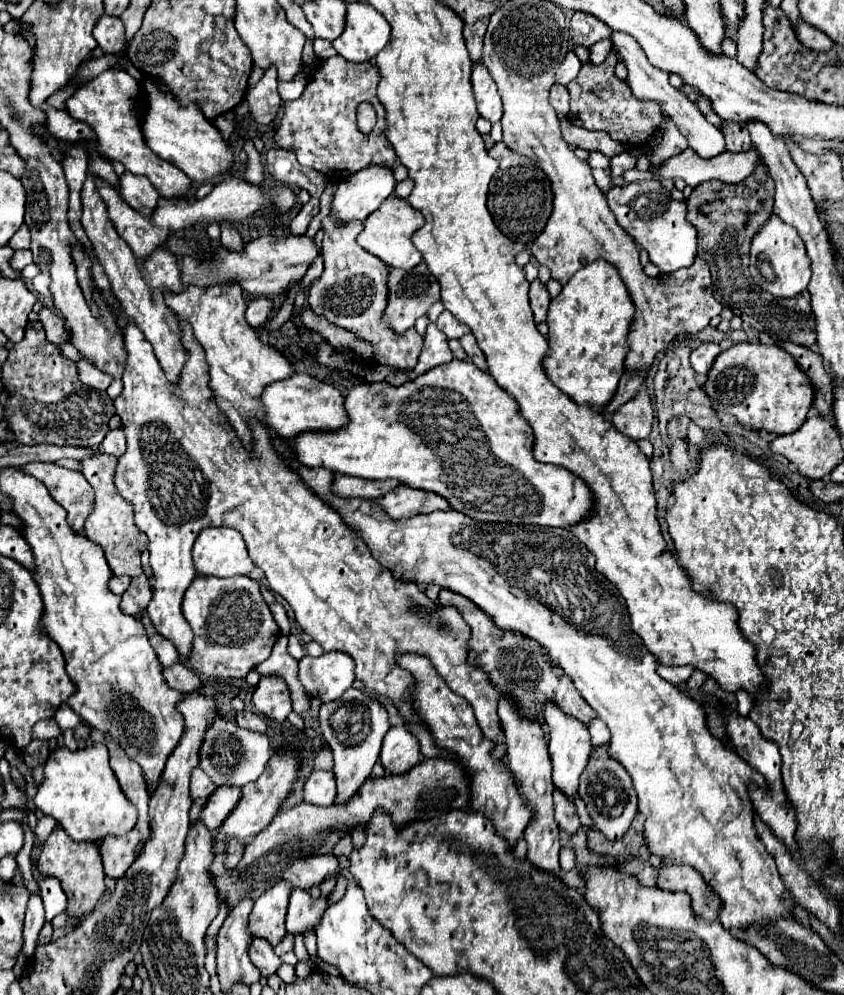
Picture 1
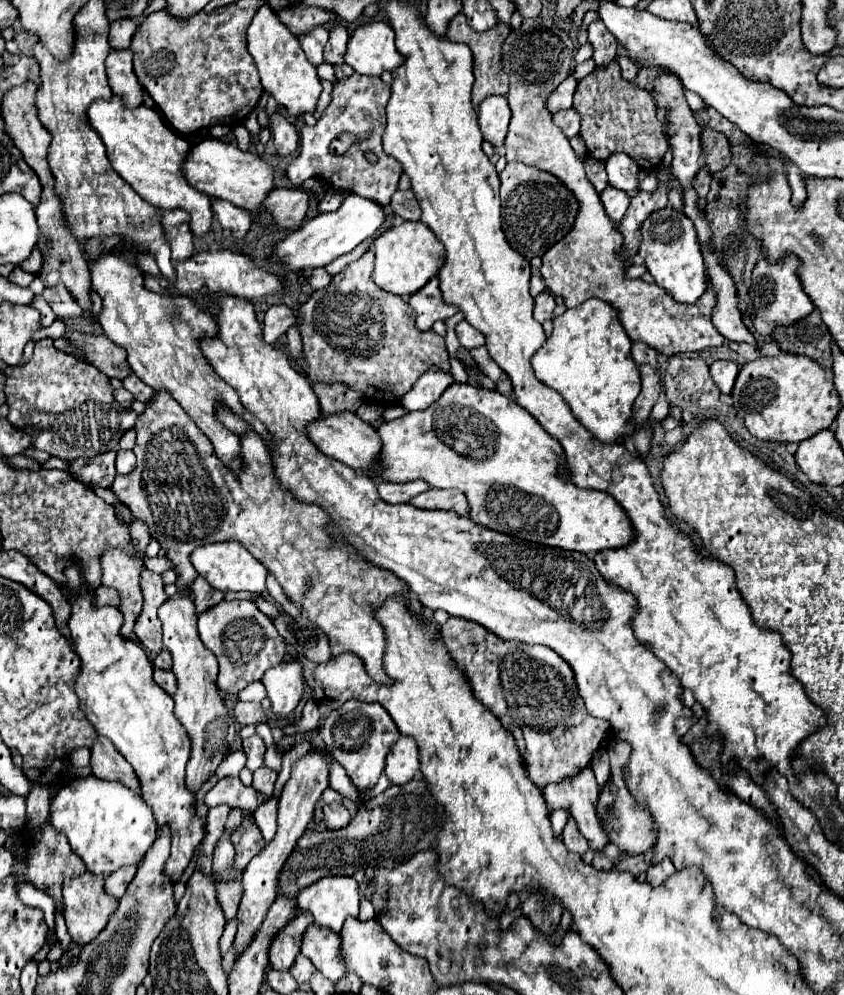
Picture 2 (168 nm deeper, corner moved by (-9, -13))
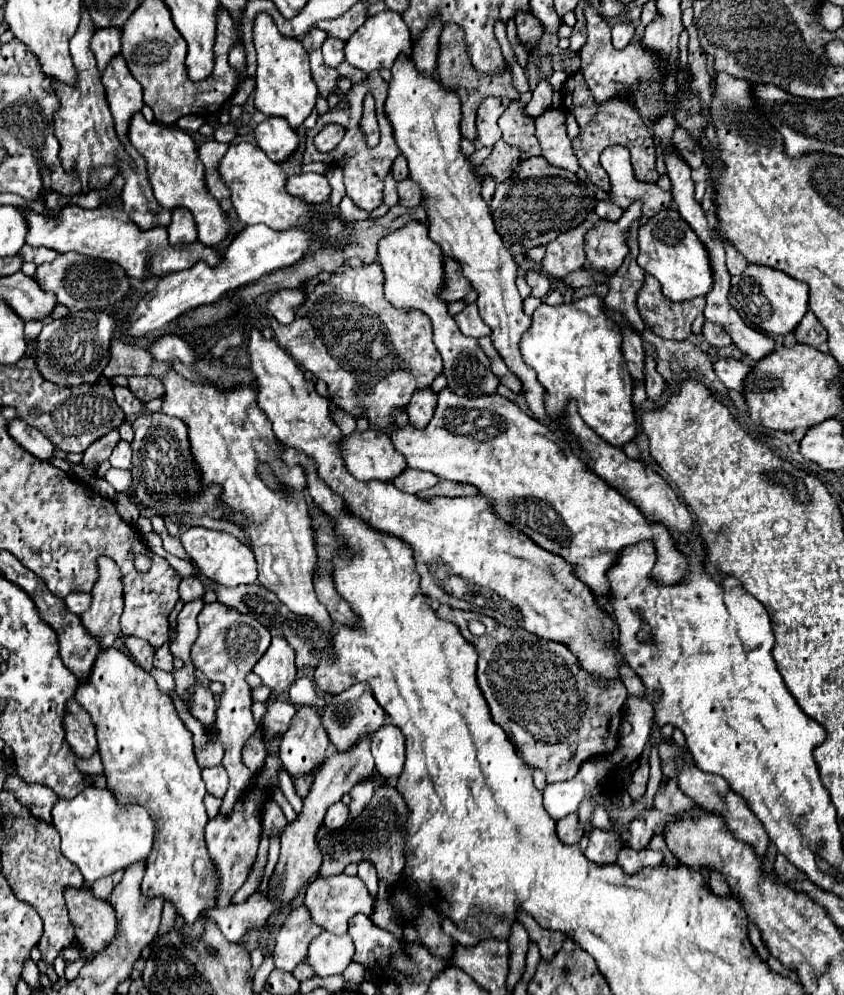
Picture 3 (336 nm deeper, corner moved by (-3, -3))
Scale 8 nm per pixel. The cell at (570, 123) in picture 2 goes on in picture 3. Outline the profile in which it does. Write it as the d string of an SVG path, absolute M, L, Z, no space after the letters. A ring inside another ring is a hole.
M562 107L548 109L536 117L536 137L542 145L542 155L556 167L578 171L580 163L572 149L572 139L566 135L566 111Z

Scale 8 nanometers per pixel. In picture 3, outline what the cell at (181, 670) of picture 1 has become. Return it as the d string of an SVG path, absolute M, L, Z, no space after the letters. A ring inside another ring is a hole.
M126 637L126 647L128 647L130 657L132 657L140 667L144 667L148 673L154 669L154 665L152 665L154 647L152 647L148 641L138 639L138 637Z

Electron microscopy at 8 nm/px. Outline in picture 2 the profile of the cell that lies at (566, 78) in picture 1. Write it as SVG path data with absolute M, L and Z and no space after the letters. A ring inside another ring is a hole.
M568 75L566 81L562 81L546 99L546 109L550 113L556 113L556 111L562 111L562 109L570 109L572 107L572 95L574 95L574 89L576 89L576 79L572 75Z

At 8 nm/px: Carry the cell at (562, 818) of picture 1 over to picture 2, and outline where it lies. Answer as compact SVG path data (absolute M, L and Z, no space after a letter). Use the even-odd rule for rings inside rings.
M568 819L566 827L564 827L564 831L562 831L562 841L564 841L564 845L568 847L568 851L572 851L572 853L584 855L584 853L590 849L590 845L586 843L586 839L584 839L582 833L578 831L578 825L574 823L574 819Z

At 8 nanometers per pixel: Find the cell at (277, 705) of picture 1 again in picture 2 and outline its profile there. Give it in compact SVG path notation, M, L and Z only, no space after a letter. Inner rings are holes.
M298 659L278 663L264 673L262 683L266 687L268 699L272 701L272 711L278 715L290 715L302 699L302 663Z

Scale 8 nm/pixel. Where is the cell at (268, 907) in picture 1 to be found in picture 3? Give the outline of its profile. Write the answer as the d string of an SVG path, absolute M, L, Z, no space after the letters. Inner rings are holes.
M304 905L292 909L286 923L276 935L276 945L272 951L276 967L284 971L292 971L306 957L310 941L320 931L322 929L310 919L310 913Z

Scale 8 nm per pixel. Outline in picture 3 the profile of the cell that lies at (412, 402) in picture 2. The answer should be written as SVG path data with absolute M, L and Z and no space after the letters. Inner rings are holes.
M420 389L416 395L412 395L410 405L406 407L410 423L416 427L424 427L428 425L430 417L434 415L434 407L436 407L436 399L438 395L430 389Z

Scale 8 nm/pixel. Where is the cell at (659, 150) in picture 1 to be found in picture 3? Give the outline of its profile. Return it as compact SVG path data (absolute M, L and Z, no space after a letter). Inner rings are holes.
M634 201L620 217L620 221L598 219L586 233L588 265L612 275L630 253L628 233L632 223L642 217L642 201Z

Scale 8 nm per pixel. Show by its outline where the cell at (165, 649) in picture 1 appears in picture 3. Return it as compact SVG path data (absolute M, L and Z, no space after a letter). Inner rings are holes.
M168 639L160 649L156 649L156 655L154 655L154 667L156 667L156 669L172 671L172 653L170 653L170 643L172 643L172 639Z

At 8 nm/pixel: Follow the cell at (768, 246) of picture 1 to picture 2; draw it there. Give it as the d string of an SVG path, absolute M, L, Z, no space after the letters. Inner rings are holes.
M788 255L780 263L774 263L774 265L770 265L766 259L760 259L756 263L754 273L752 273L750 299L752 299L752 309L754 309L752 321L760 335L772 335L776 327L788 327L812 313L814 303L804 293L796 275L796 267L800 267L800 261L794 255Z

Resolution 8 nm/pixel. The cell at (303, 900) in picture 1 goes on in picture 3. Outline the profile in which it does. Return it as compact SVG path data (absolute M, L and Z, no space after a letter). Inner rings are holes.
M322 931L316 941L308 947L308 963L320 977L340 975L350 965L354 955L352 937L348 935L332 935Z

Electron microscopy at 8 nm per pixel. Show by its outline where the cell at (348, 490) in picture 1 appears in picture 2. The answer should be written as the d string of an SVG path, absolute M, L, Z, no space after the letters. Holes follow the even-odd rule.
M410 481L410 483L378 483L378 493L386 503L408 503L412 497L428 491L430 485L424 481Z

